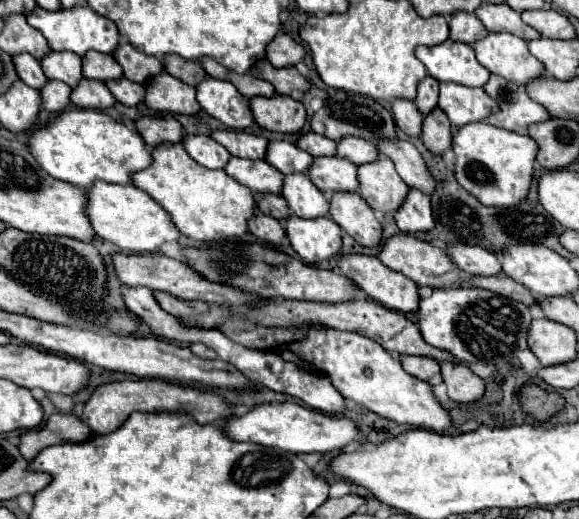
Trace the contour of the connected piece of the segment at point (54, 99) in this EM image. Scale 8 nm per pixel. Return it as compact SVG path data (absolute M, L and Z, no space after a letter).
M48 80L44 90L40 90L42 108L48 108L50 112L62 112L70 104L70 90L72 88L60 80Z

